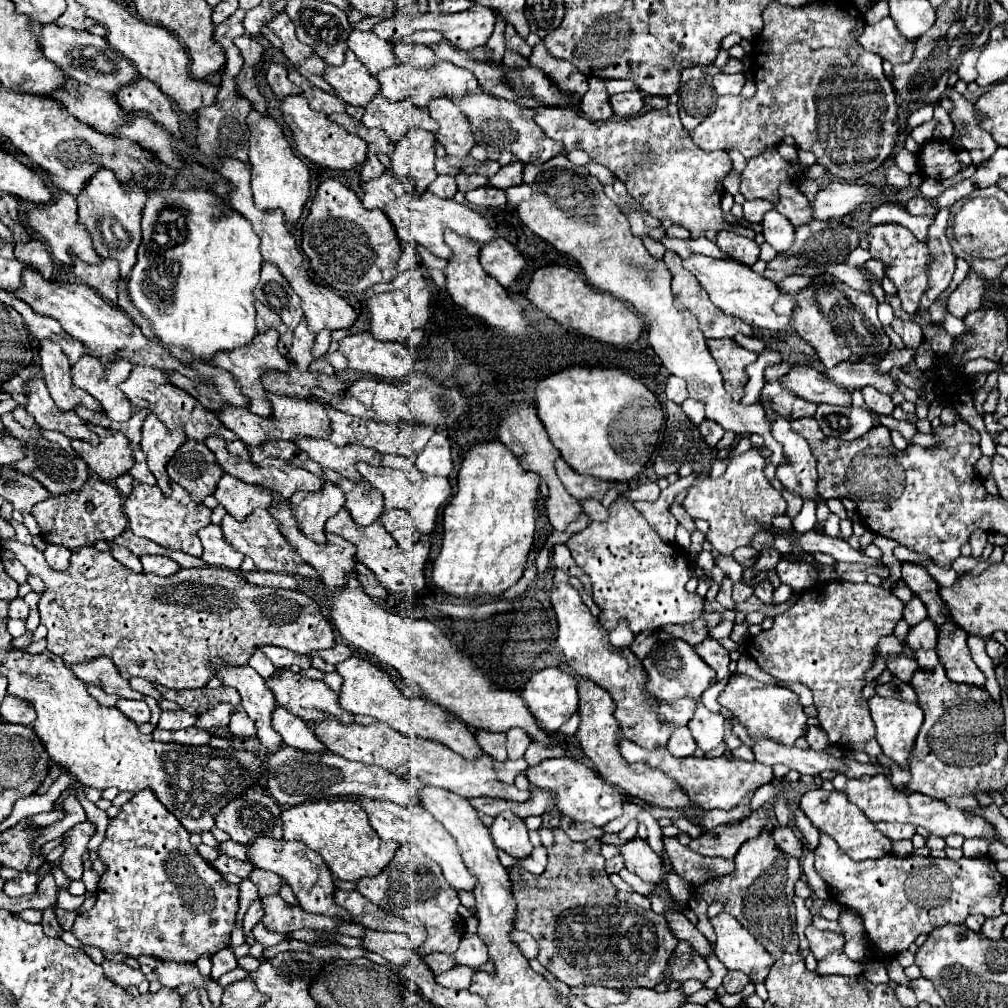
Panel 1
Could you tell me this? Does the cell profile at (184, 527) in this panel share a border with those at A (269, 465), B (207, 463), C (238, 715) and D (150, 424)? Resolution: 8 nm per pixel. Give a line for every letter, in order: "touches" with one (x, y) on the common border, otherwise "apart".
A: apart
B: touches (187, 491)
C: apart
D: touches (163, 492)

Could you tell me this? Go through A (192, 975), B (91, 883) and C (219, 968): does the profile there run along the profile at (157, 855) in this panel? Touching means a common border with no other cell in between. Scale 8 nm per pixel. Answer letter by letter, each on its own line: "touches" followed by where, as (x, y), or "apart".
A: touches (176, 961)
B: touches (98, 884)
C: touches (218, 950)

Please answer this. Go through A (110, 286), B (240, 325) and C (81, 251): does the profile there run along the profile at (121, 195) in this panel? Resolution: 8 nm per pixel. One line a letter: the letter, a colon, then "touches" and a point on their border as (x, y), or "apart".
A: touches (117, 264)
B: touches (141, 237)
C: touches (86, 229)

